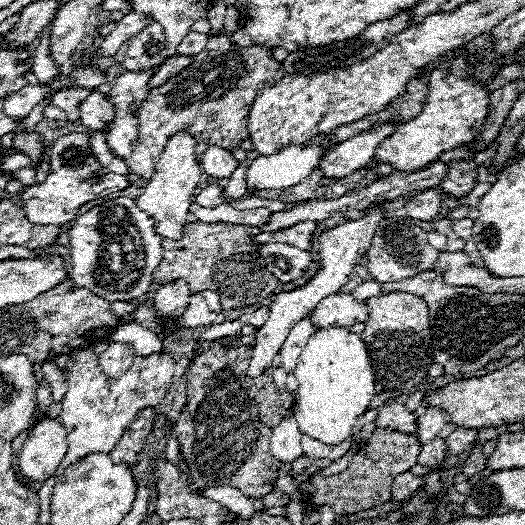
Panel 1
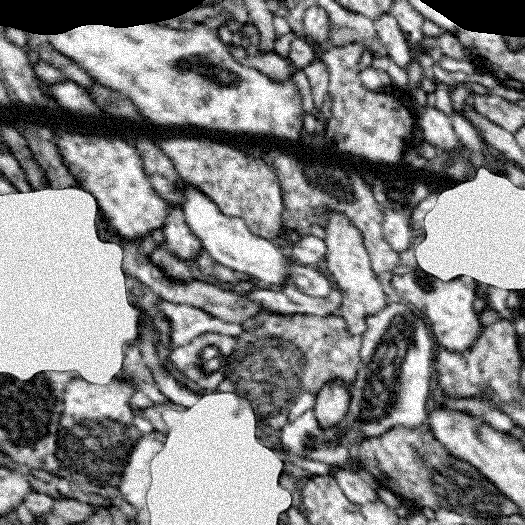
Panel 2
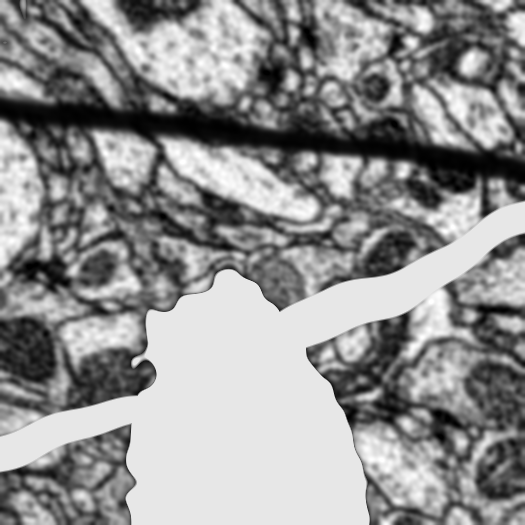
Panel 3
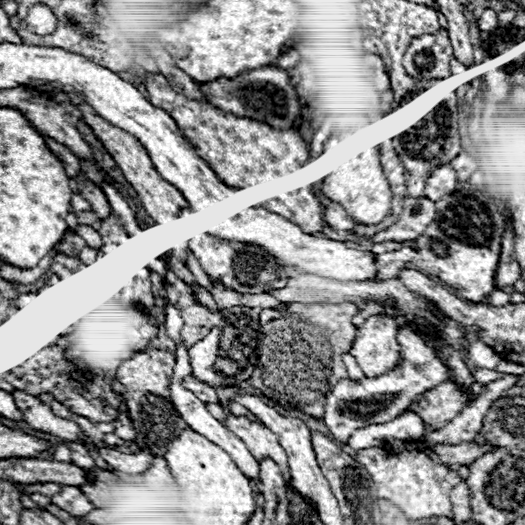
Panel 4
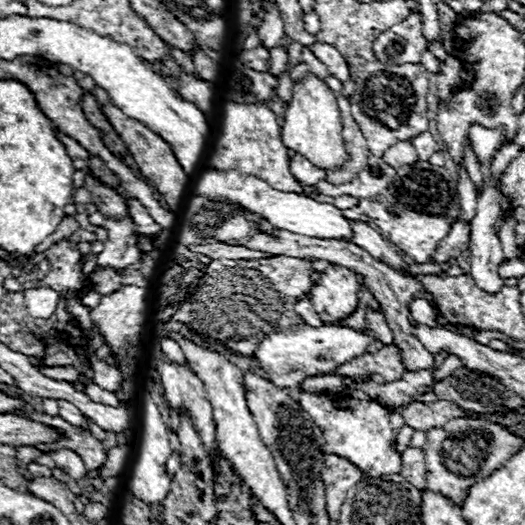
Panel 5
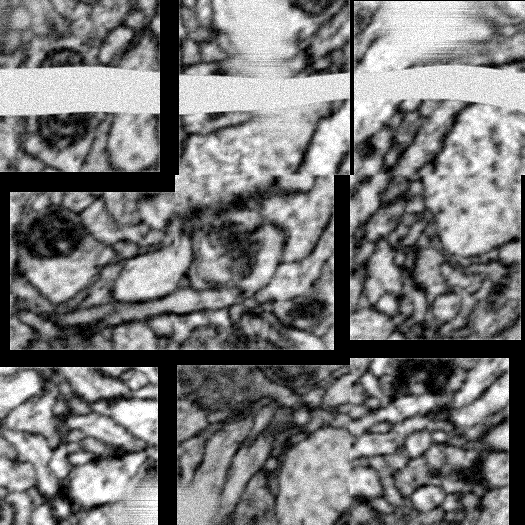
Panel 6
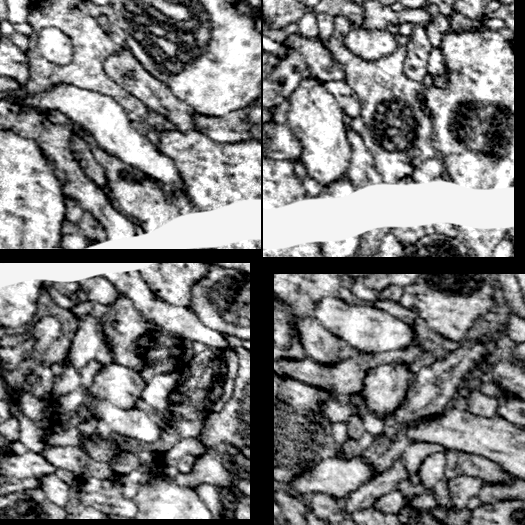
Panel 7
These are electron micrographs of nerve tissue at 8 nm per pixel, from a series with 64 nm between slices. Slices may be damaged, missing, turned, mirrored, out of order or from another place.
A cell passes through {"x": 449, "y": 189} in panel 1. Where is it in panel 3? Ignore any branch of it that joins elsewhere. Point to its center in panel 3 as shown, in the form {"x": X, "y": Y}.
{"x": 81, "y": 150}

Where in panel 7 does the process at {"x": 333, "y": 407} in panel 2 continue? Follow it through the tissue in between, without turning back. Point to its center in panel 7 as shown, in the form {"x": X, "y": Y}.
{"x": 386, "y": 389}

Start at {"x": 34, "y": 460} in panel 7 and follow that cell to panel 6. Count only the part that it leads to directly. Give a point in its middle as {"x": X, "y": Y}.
{"x": 500, "y": 394}

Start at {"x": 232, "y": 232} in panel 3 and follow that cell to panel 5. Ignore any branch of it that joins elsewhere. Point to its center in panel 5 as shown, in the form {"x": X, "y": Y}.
{"x": 393, "y": 290}

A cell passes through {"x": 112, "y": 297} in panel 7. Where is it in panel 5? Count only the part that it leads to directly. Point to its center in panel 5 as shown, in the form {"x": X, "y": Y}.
{"x": 113, "y": 204}

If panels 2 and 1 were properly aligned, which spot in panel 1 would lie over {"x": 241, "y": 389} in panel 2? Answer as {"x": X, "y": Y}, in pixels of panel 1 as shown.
{"x": 262, "y": 287}

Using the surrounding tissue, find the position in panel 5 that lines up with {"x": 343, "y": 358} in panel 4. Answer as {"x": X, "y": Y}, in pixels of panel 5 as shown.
{"x": 297, "y": 307}

